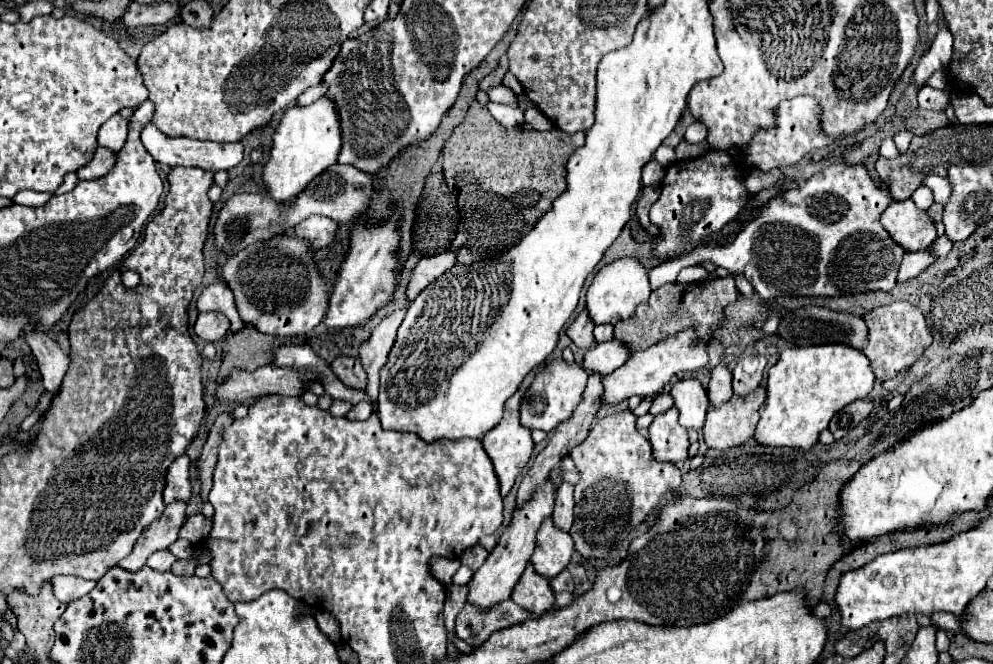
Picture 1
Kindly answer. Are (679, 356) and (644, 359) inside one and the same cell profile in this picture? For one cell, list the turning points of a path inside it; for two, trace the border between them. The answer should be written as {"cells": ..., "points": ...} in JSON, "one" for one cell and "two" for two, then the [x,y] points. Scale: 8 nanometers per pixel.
{"cells":"one","points":[[670,365]]}

